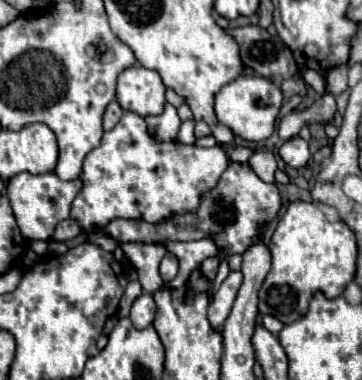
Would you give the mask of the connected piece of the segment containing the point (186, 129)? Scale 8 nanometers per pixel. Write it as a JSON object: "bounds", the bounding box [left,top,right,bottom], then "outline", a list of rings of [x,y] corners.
{"bounds":[177,120,195,144],"outline":[[[185,120],[181,124],[181,130],[179,130],[179,136],[177,136],[177,142],[183,142],[183,144],[195,144],[195,136],[193,136],[193,126],[195,126],[195,120]]]}

